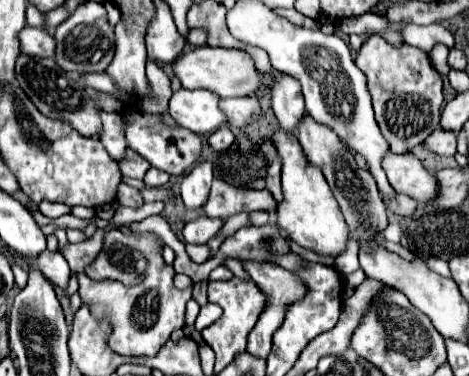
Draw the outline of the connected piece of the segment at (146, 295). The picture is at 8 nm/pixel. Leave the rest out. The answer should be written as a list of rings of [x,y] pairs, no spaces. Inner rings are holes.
[[[131,232],[125,238],[125,244],[141,250],[149,260],[143,284],[127,288],[119,286],[119,282],[91,282],[91,278],[87,278],[85,274],[77,274],[79,296],[83,304],[89,306],[97,322],[107,320],[111,324],[113,332],[107,344],[113,352],[121,356],[155,356],[159,348],[169,340],[171,332],[185,326],[185,304],[191,298],[191,290],[177,290],[173,286],[175,270],[161,258],[163,244],[153,234]]]

